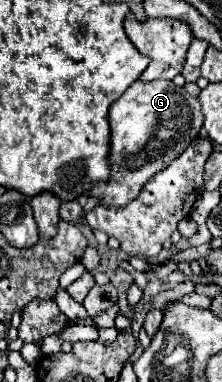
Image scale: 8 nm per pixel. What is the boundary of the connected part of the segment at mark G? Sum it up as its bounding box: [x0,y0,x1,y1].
[90,80,202,206]

